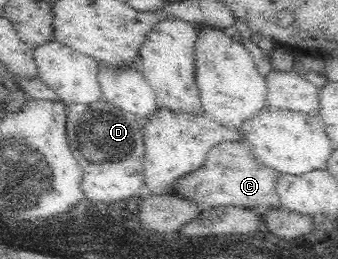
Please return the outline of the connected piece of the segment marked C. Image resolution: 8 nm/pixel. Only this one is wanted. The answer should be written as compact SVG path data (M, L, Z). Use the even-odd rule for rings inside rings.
M223 142L223 144L215 146L213 150L209 150L205 160L207 160L207 164L203 170L199 170L199 172L195 170L195 172L179 178L179 182L175 182L178 196L199 204L203 202L203 207L233 206L251 210L283 207L275 190L275 184L280 174L263 166L259 159L253 156L253 148L249 144Z

